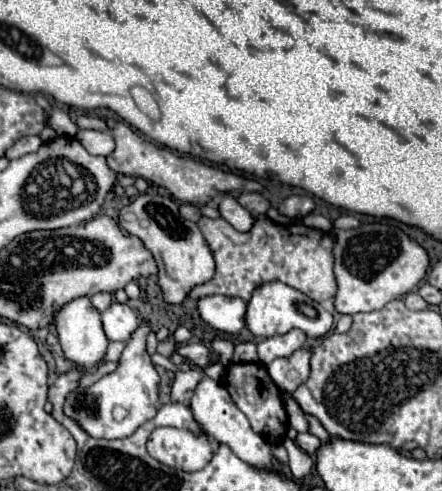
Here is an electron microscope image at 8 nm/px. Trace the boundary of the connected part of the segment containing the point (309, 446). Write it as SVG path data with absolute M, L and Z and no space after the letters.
M304 432L304 434L298 434L298 438L296 438L296 444L304 450L304 452L308 452L310 456L320 448L320 440L314 436L314 434L308 434L308 432Z

